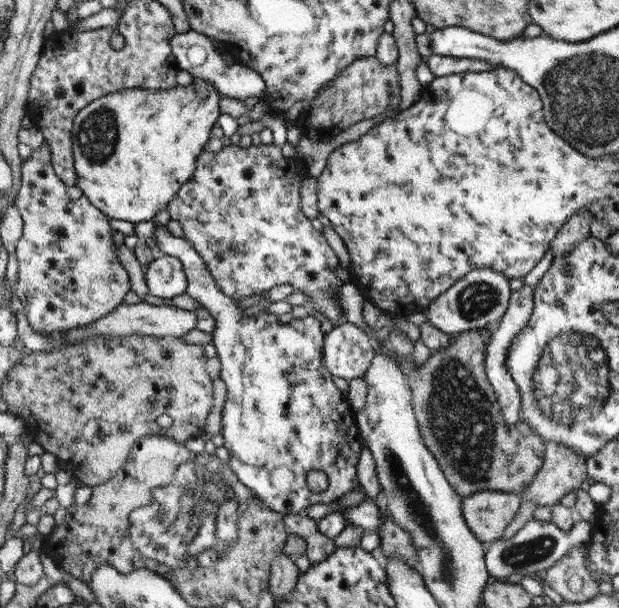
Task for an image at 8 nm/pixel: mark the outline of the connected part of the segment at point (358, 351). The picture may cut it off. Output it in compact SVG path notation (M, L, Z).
M340 323L340 325L332 324L327 327L324 345L324 363L323 366L334 377L340 379L356 379L361 378L372 363L374 358L375 343L371 344L368 335L356 325L350 323Z

